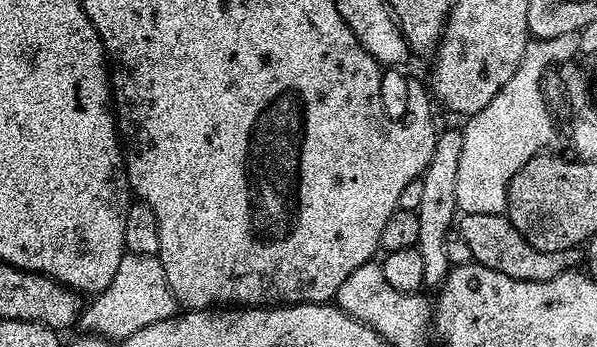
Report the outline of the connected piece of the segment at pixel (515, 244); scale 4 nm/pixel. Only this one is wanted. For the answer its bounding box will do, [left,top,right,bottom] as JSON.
[456,213,580,281]

